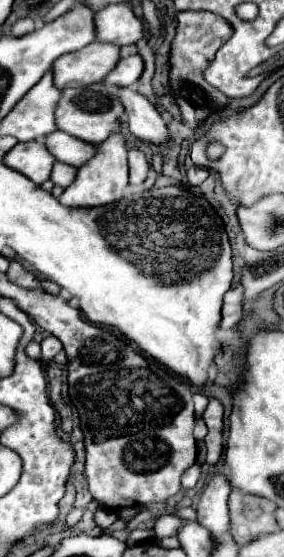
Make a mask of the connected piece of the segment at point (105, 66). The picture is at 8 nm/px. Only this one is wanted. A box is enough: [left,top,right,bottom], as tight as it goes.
[54,42,120,90]

